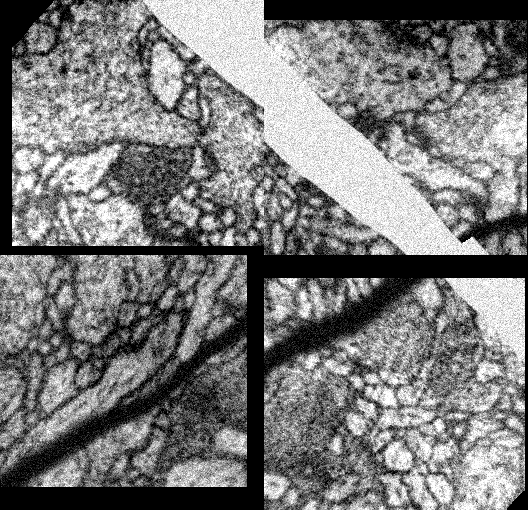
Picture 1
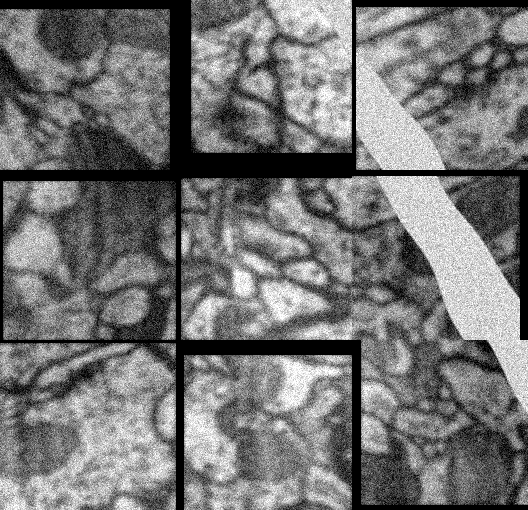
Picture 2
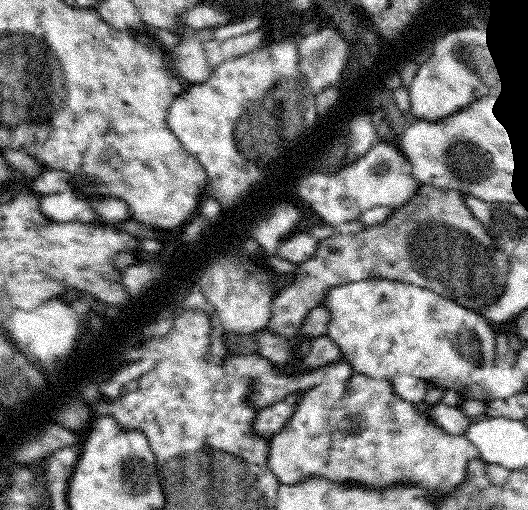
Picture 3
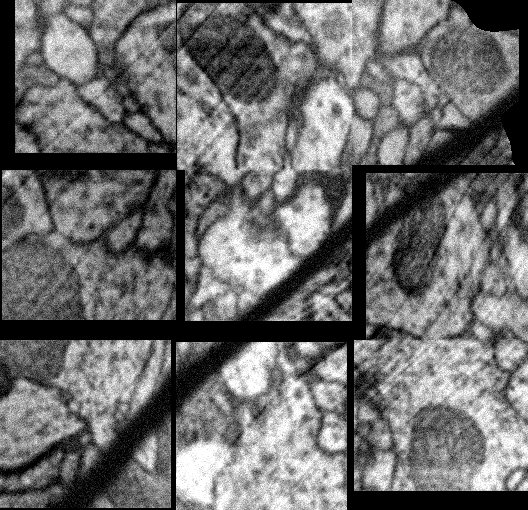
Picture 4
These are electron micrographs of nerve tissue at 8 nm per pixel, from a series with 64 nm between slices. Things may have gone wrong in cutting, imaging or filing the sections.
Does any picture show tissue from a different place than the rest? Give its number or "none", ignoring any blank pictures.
1

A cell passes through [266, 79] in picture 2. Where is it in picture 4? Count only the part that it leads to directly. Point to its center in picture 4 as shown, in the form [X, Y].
[123, 234]

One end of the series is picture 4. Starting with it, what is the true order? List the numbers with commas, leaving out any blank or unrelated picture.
4, 3, 2

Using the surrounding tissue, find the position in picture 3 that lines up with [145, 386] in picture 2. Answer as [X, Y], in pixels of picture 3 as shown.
[172, 173]

